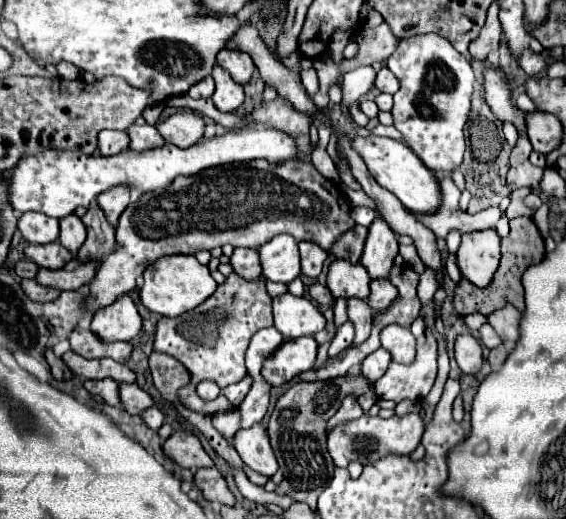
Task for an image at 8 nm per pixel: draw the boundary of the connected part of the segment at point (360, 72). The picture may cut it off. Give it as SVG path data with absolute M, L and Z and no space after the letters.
M371 66L355 68L343 76L343 84L341 84L341 88L343 88L343 100L341 100L343 116L351 118L349 106L355 104L363 94L369 92L369 88L373 86L373 80L375 80L375 70Z

